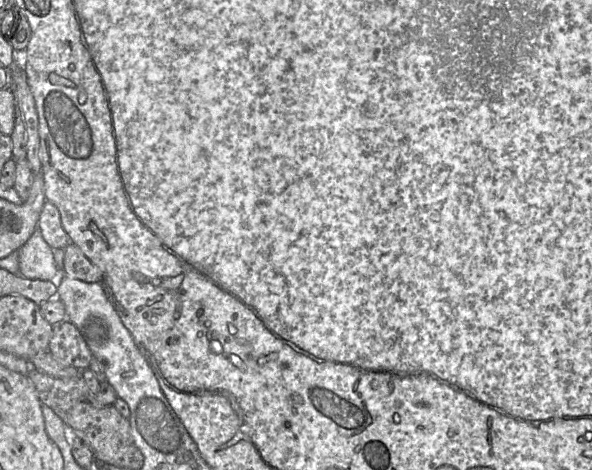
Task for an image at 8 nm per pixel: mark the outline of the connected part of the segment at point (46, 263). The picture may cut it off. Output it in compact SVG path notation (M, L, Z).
M39 227L18 250L19 270L28 279L54 280L57 266L53 249L44 240Z

